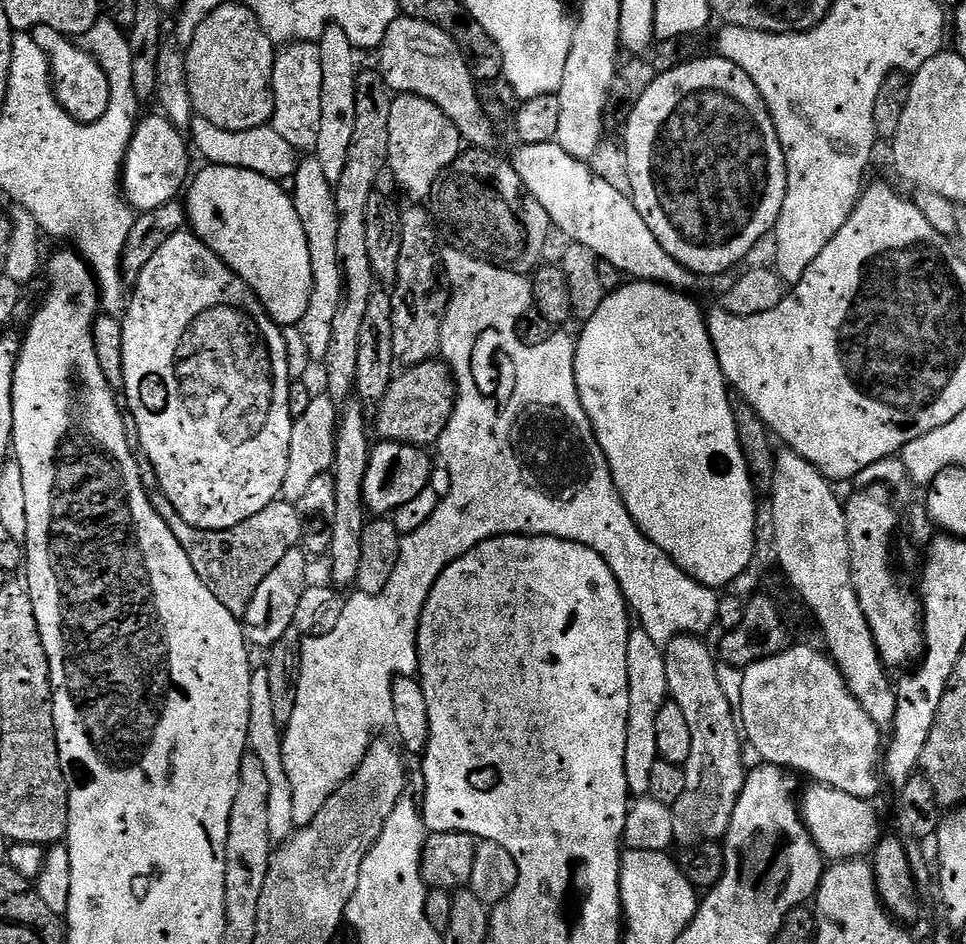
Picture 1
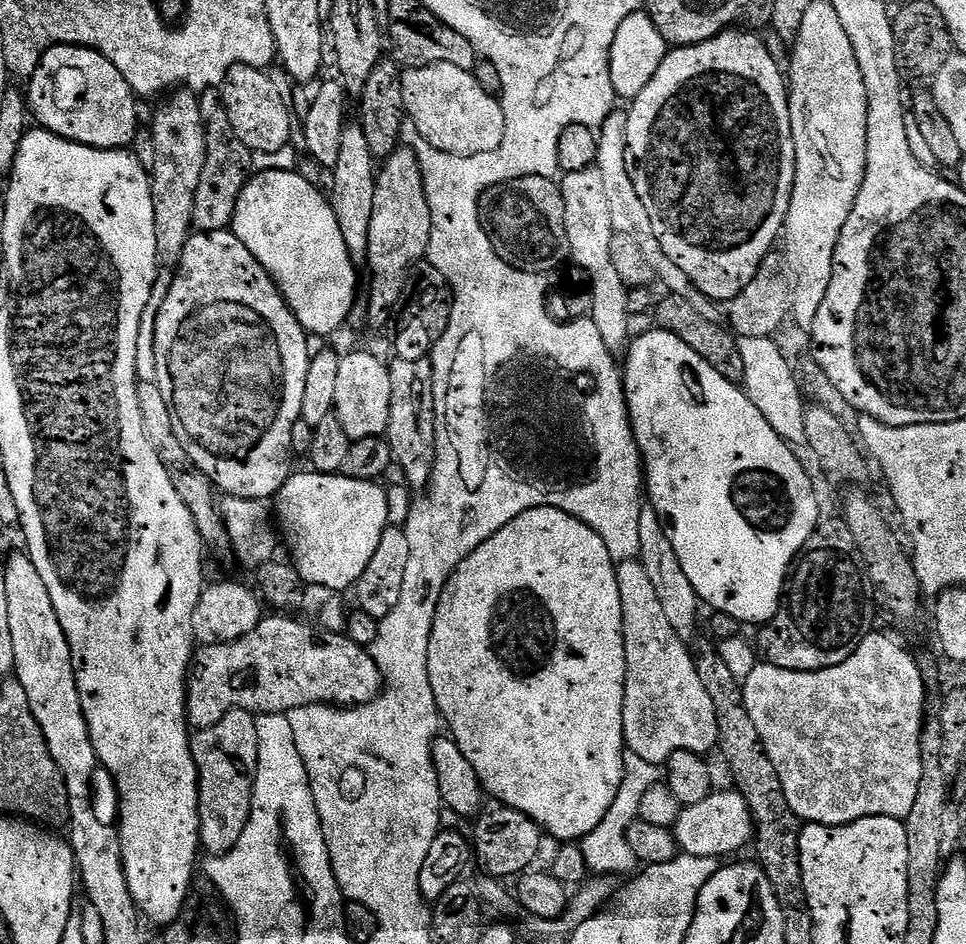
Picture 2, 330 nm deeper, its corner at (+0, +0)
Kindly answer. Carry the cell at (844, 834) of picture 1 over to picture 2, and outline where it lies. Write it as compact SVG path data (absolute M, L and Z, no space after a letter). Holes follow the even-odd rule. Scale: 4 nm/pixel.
M713 790L702 802L681 807L674 831L681 853L698 858L728 858L724 856L746 847L747 844L749 847L754 840L754 825L750 810L746 806L746 798L742 798L742 794L735 790Z

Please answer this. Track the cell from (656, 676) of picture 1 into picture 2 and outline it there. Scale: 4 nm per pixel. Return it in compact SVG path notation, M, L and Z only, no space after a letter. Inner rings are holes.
M639 558L634 560L622 560L616 565L616 577L618 578L618 598L622 598L622 622L624 623L624 649L626 650L626 682L624 683L624 713L622 722L624 723L624 743L628 752L638 754L638 758L650 762L657 766L663 766L668 763L670 754L678 750L690 750L701 754L708 754L708 751L715 749L719 745L718 738L718 717L714 714L714 702L702 686L702 678L698 678L698 670L693 653L688 653L689 645L680 639L680 636L670 626L670 621L666 619L666 613L662 610L662 601L658 598L658 593L654 591L650 577L646 574L646 566L642 566Z

